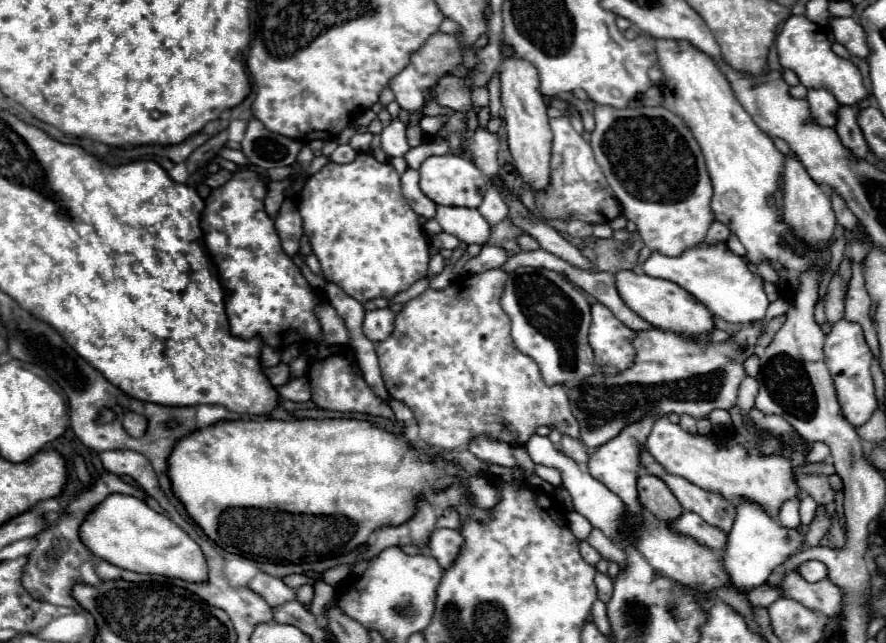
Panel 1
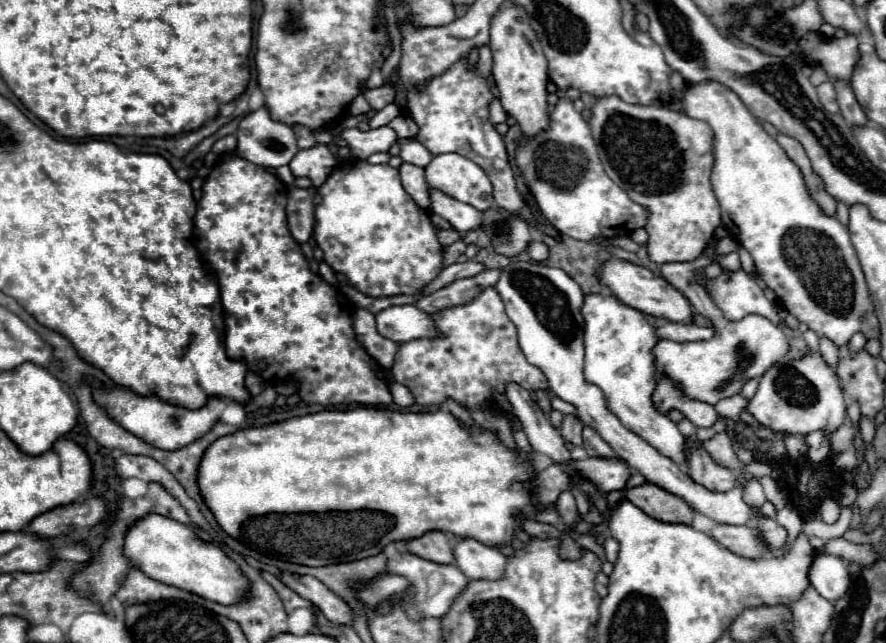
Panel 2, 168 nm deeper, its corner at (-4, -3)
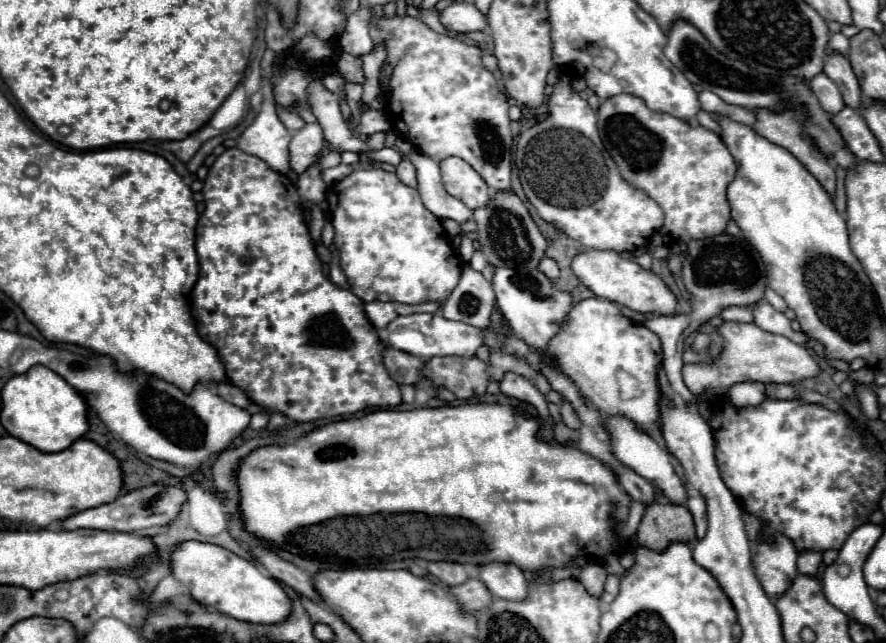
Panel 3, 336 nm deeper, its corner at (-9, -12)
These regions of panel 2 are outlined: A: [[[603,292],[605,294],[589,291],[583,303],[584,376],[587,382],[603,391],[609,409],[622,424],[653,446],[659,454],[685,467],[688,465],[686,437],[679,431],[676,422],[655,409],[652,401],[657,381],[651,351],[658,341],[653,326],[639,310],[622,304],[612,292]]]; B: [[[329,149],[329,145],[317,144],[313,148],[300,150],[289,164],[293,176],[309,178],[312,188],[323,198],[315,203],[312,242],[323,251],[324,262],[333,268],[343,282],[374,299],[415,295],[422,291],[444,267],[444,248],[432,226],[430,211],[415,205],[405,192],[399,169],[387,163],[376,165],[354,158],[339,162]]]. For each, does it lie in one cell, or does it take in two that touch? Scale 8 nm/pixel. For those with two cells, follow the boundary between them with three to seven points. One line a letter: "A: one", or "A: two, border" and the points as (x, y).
A: one
B: two, border (339, 162), (328, 176), (316, 189)

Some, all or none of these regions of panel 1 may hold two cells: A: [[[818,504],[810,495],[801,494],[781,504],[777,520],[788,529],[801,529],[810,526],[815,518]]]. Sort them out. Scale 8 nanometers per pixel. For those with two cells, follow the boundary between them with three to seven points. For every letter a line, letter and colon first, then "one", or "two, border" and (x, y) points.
A: two, border (801, 496), (798, 505), (798, 518), (802, 526)

